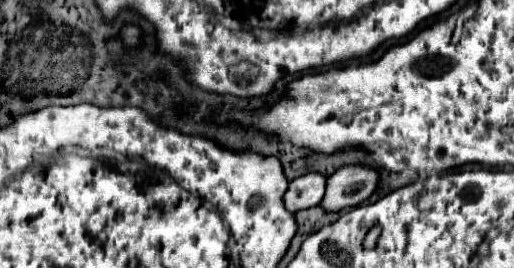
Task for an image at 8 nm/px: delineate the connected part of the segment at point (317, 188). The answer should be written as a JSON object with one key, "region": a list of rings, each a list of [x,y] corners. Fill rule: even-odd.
{"region":[[[320,173],[302,175],[288,185],[288,191],[284,195],[284,207],[290,213],[310,209],[322,201],[324,189],[326,189],[326,177],[324,175],[320,175]]]}

